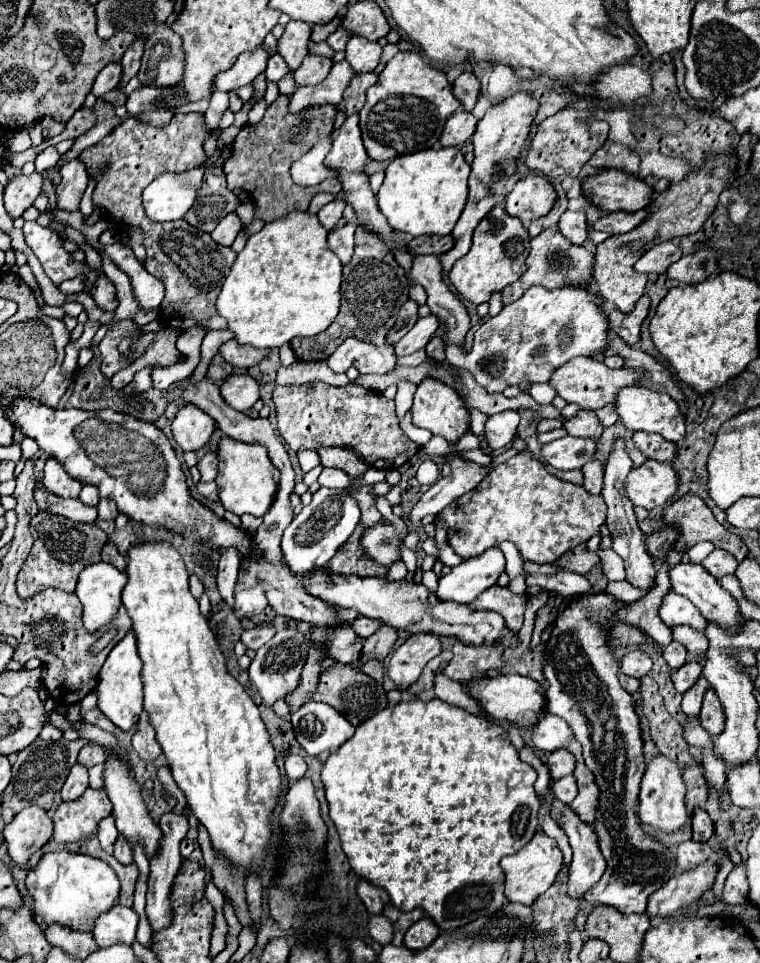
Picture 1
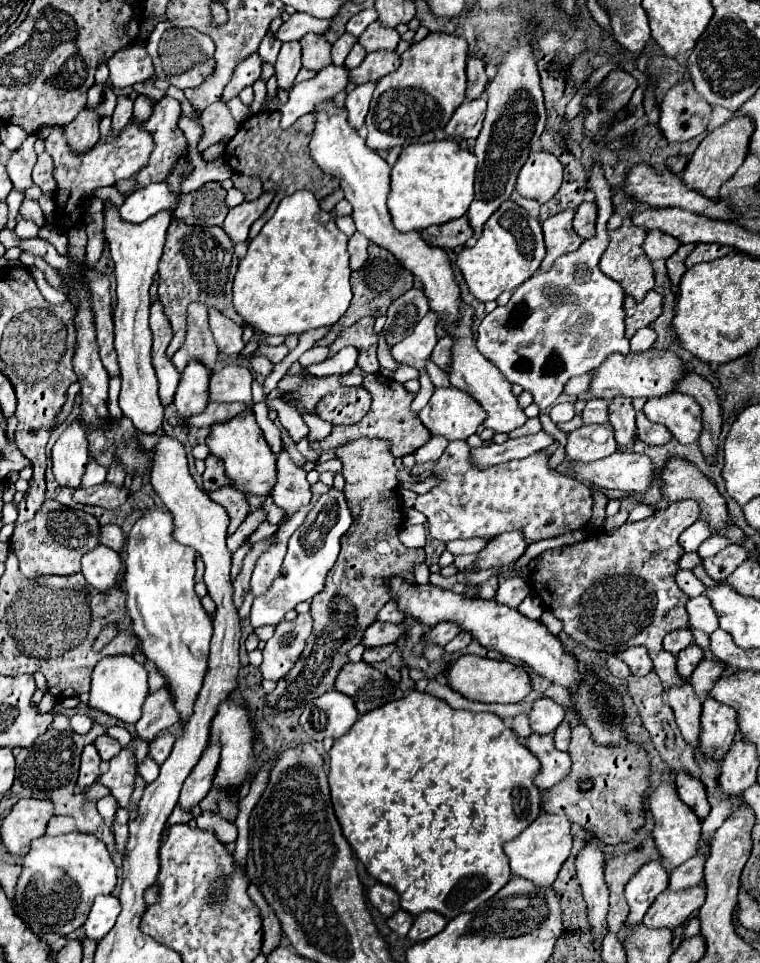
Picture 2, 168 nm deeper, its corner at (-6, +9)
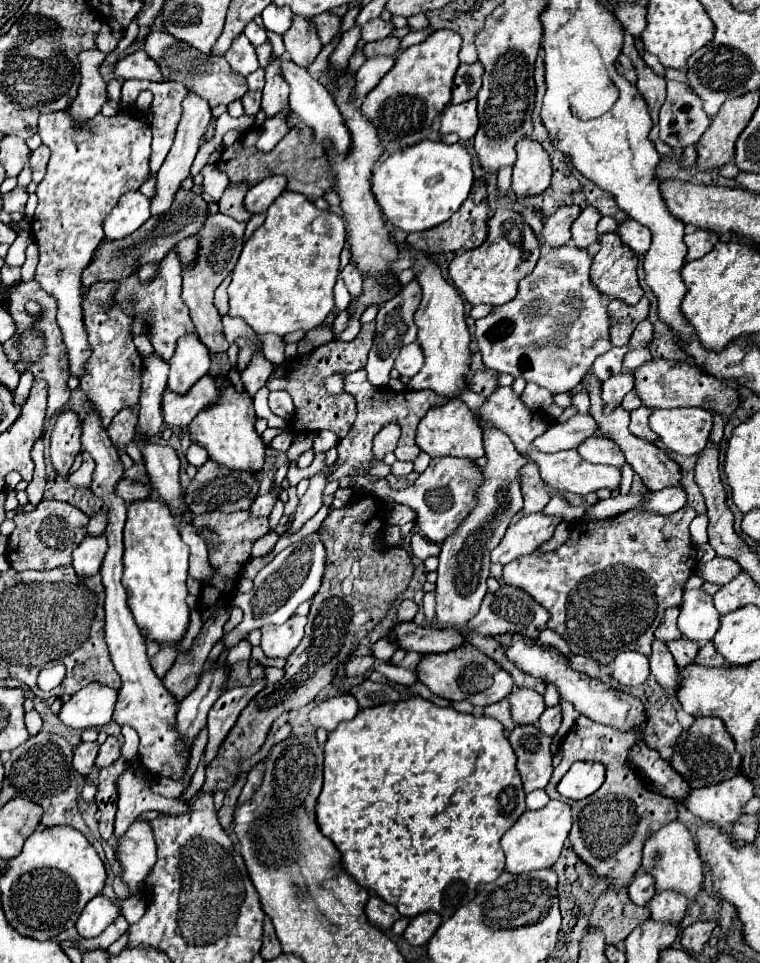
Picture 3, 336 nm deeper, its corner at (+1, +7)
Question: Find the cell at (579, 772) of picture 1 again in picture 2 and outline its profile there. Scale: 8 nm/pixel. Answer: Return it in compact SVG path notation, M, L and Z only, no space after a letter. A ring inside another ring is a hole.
M578 724L572 730L570 744L572 772L556 786L548 788L548 806L542 806L546 814L558 814L558 806L570 822L580 824L586 830L592 830L606 844L618 844L628 840L642 824L642 794L648 788L648 756L634 742L626 746L598 746L594 744L588 728ZM590 782L592 788L582 790L582 784Z

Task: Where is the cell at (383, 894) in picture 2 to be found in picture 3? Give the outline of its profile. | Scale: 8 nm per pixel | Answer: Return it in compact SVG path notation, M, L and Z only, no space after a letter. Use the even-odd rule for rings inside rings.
M371 896L369 898L365 912L367 912L367 920L373 926L381 928L381 930L389 930L401 918L401 914L397 912L397 908L393 908L391 904L383 902L379 896Z

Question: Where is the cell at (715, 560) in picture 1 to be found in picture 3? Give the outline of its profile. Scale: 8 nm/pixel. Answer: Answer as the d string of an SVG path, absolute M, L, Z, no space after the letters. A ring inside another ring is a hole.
M713 558L705 564L699 566L697 574L705 580L705 582L713 582L717 586L723 586L725 582L731 582L737 574L741 574L741 566L729 558Z

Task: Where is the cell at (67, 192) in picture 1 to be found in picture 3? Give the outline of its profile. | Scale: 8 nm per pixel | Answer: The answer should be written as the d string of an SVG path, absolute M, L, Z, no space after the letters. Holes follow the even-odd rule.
M85 50L77 58L81 64L81 84L77 98L69 106L69 112L73 114L75 120L85 122L99 114L103 102L107 100L105 82L99 74L99 66L105 60L105 54L99 50Z

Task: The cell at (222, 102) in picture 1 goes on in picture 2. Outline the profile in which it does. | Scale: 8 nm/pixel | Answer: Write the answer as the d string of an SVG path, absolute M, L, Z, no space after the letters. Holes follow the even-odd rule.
M252 54L248 56L246 60L242 60L232 76L232 80L228 82L228 86L224 88L224 94L222 98L224 100L230 100L234 96L240 94L240 90L248 84L254 84L258 78L260 78L260 70L262 70L262 58L258 54Z

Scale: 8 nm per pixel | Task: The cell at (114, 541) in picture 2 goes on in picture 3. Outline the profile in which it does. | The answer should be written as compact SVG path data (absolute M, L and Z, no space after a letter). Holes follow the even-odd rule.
M97 512L91 516L91 522L89 522L89 534L103 534L105 532L105 526L107 526L107 516L103 512Z

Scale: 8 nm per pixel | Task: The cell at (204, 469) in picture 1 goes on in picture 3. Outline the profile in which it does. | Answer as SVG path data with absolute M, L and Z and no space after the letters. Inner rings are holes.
M213 460L205 462L191 484L185 490L185 504L193 516L205 514L205 512L237 512L237 510L249 510L255 496L259 492L259 478L251 472L243 470L231 470L225 466L217 466Z

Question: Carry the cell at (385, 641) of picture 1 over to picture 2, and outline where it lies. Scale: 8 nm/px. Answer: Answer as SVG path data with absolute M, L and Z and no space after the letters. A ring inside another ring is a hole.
M392 644L392 646L380 646L380 648L366 648L366 650L364 650L364 662L366 662L366 664L382 662L382 660L386 660L394 650L396 650L396 644Z

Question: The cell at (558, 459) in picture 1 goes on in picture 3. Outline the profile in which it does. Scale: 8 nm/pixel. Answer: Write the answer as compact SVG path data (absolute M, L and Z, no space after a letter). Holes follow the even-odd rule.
M589 438L577 450L581 458L591 464L609 464L615 468L623 468L627 462L621 448L617 448L617 444L607 438Z

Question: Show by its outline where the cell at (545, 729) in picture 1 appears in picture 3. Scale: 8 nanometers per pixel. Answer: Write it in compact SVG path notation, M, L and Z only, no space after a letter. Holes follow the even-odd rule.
M515 688L507 700L511 704L511 716L519 724L537 724L541 712L545 710L543 696L531 688Z

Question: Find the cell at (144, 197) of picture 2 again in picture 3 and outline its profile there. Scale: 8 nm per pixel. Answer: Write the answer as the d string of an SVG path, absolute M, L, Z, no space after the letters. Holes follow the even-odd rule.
M127 192L103 220L107 240L119 240L133 234L149 218L149 198L141 192Z

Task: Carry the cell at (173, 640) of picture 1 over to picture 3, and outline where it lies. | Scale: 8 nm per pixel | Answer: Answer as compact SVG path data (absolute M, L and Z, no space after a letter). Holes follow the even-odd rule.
M139 500L131 502L127 508L125 522L125 554L123 554L123 588L127 590L127 606L133 612L133 618L139 628L147 630L147 636L159 644L175 644L183 638L189 626L189 608L187 608L187 560L189 546L181 540L177 530L177 518L169 512L169 506L161 500Z

